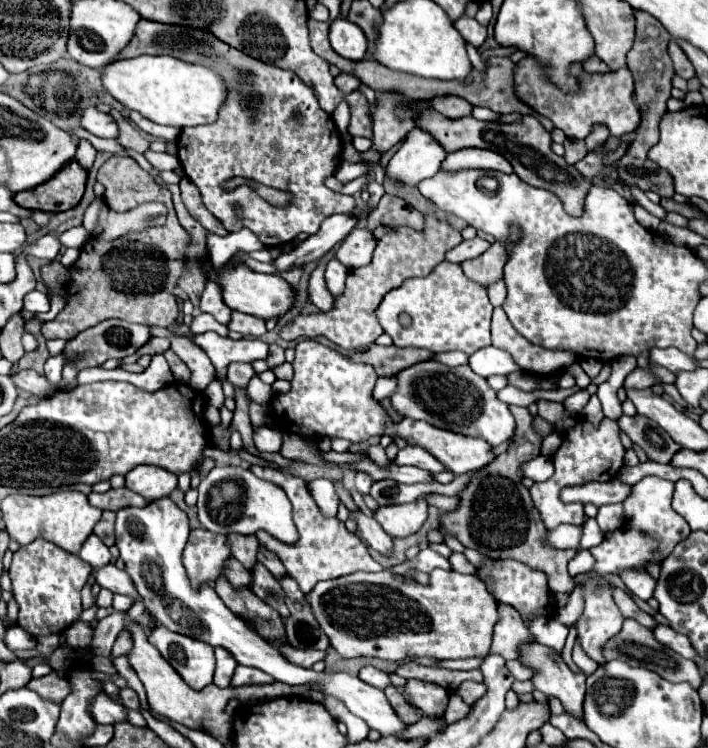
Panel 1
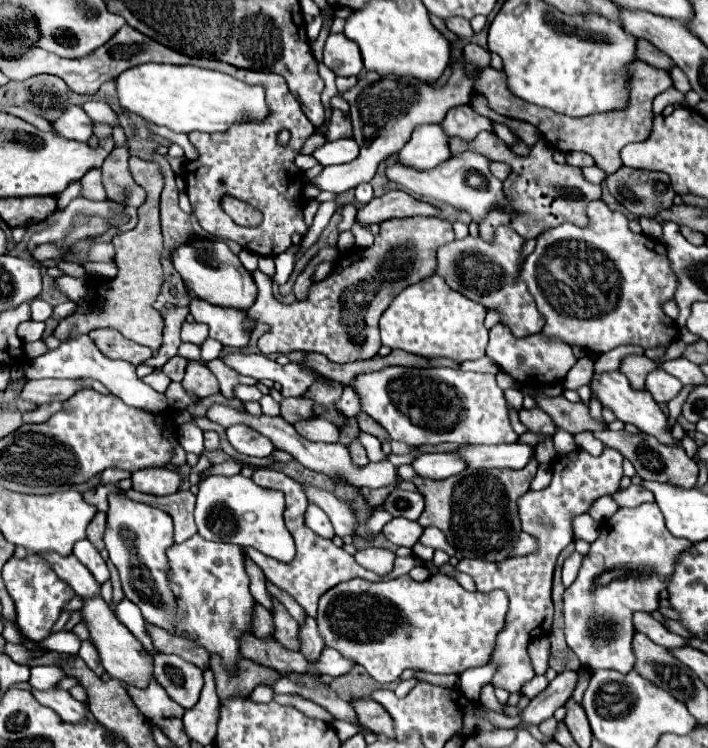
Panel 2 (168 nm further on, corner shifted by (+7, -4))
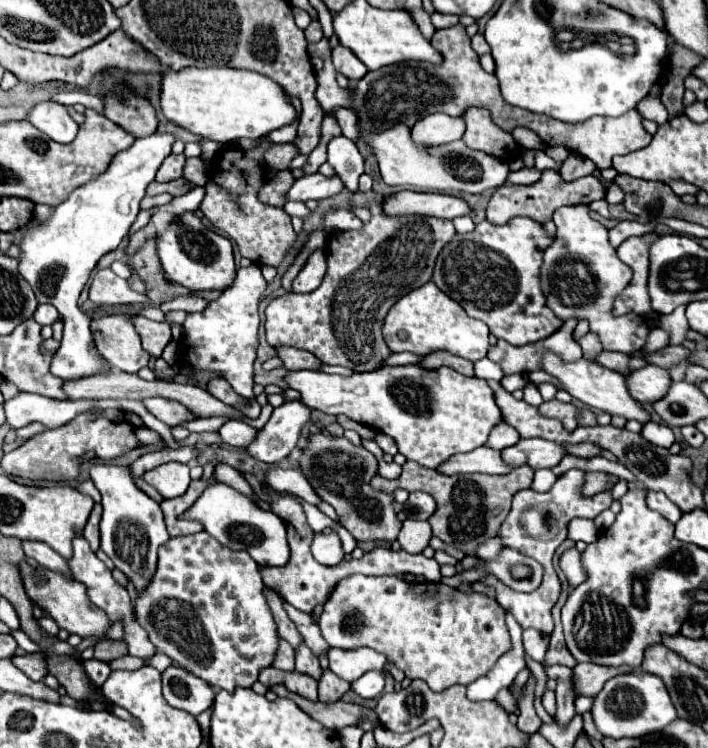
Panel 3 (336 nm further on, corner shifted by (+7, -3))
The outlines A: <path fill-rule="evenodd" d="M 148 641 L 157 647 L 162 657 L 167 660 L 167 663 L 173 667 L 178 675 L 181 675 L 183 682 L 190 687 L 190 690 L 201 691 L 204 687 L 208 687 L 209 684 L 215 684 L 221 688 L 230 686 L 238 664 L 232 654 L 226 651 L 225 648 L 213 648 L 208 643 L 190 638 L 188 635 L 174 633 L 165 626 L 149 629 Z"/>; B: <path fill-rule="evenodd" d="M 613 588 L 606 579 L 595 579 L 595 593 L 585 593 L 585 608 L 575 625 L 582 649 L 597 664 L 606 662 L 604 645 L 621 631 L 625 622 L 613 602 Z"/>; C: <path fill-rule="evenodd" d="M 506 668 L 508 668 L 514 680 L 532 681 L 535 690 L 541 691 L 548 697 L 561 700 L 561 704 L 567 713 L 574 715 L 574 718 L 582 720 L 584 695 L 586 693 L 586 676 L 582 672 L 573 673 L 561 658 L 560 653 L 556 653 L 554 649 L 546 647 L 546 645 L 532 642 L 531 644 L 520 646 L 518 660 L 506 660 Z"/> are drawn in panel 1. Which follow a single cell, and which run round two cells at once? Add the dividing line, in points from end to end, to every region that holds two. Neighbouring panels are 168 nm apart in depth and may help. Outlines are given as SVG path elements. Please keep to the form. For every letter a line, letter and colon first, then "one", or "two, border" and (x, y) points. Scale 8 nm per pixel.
A: two, border (214, 648), (215, 668), (212, 677), (213, 683)
B: one
C: two, border (517, 660), (533, 672), (530, 680)

